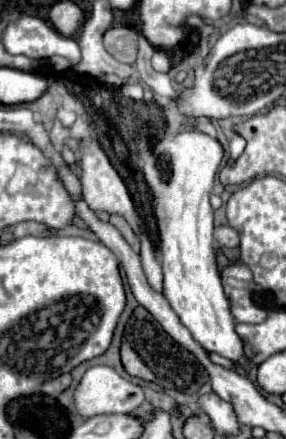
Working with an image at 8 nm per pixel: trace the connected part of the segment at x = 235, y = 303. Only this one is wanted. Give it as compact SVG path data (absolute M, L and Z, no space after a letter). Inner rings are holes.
M230 264L222 270L222 286L230 300L230 310L236 322L264 322L266 310L252 302L252 272L244 264Z

